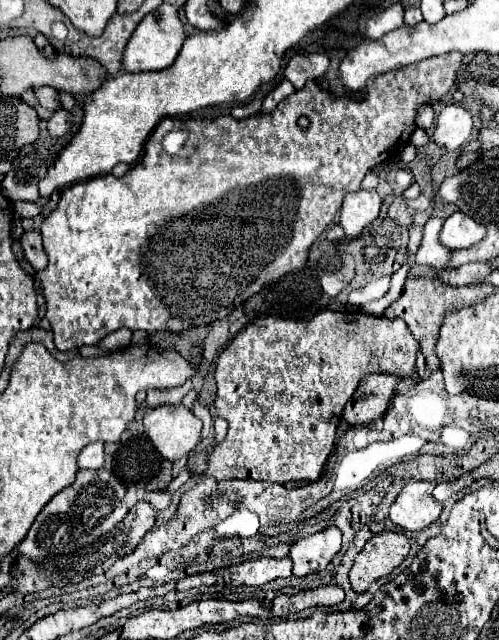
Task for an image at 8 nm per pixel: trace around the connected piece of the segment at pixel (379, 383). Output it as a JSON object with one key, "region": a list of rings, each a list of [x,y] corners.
{"region":[[[367,376],[359,382],[353,400],[345,404],[343,420],[351,426],[367,426],[381,418],[389,402],[395,396],[395,386],[399,378],[393,376]]]}

